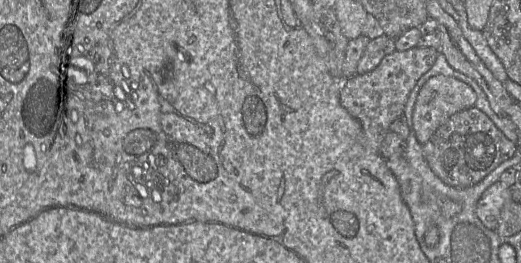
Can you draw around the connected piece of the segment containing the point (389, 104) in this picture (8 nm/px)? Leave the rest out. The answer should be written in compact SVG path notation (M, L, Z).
M413 47L385 56L371 72L356 74L341 83L340 104L357 119L373 149L380 151L383 139L390 131L391 123L403 112L408 96L419 80L434 65L439 49Z

